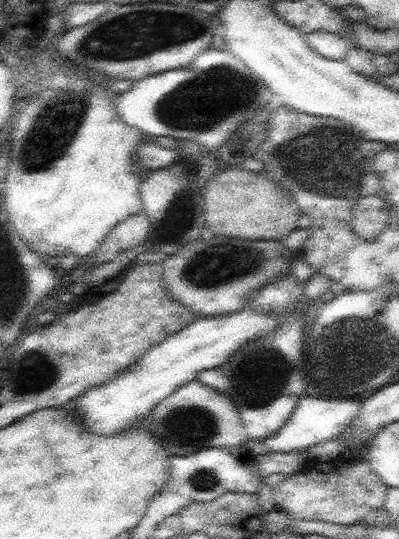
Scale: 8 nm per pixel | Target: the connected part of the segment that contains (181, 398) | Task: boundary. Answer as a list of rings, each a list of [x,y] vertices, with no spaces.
[[[198,379],[165,398],[149,414],[146,421],[149,430],[161,437],[169,458],[195,454],[203,448],[241,448],[249,441],[241,422],[241,414],[231,398],[203,386],[203,382]]]

